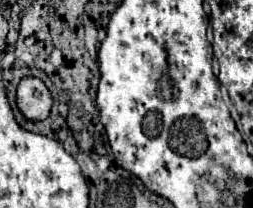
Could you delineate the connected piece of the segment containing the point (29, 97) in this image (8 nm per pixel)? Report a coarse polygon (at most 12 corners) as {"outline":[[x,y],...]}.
{"outline":[[39,78],[17,86],[17,108],[39,122],[51,112],[51,94]]}

